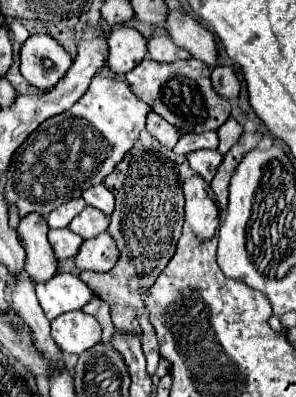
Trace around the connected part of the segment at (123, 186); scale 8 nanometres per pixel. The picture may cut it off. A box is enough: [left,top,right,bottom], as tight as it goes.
[81,148,183,332]

